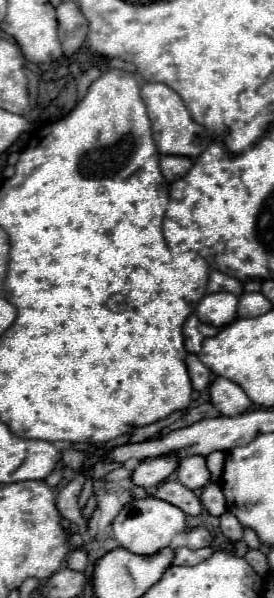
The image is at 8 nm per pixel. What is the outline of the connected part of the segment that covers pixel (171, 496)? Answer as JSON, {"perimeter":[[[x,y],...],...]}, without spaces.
{"perimeter":[[[163,482],[157,488],[155,496],[159,500],[165,500],[165,502],[181,508],[185,514],[191,514],[191,516],[197,516],[203,510],[203,506],[201,506],[199,498],[193,494],[193,490],[185,488],[181,482]]]}

